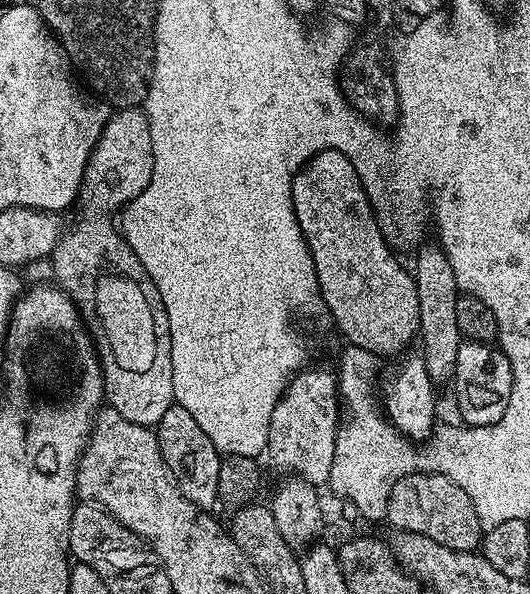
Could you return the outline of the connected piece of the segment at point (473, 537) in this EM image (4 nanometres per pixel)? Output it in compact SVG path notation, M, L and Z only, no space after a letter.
M437 472L408 475L395 482L387 502L385 520L393 523L397 532L421 534L453 552L472 552L483 539L483 529L479 514L475 514L471 493Z

